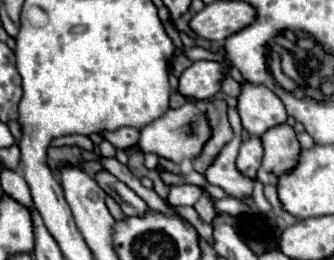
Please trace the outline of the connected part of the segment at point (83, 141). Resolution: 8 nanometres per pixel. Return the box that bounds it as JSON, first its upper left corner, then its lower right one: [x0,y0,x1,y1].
[50,136,95,152]

